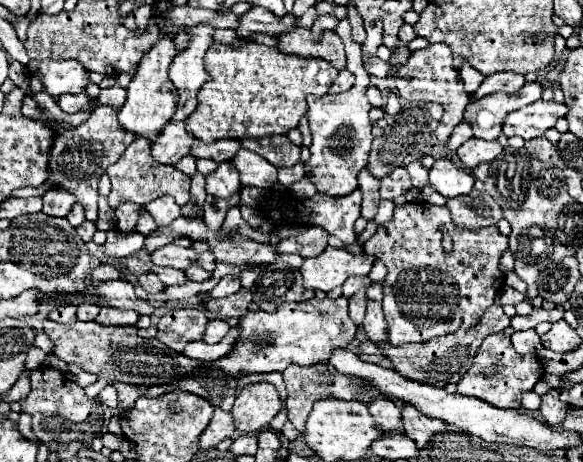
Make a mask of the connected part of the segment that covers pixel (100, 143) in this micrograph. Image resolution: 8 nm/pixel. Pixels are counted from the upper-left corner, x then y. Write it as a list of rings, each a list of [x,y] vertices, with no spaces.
[[[99,104],[93,108],[87,122],[75,128],[63,128],[57,122],[43,122],[53,130],[53,144],[49,150],[49,178],[45,182],[47,188],[63,188],[71,192],[77,202],[85,208],[87,220],[97,220],[97,184],[101,174],[105,174],[107,166],[117,162],[127,146],[135,140],[133,134],[127,134],[117,122],[117,110],[113,106]]]

